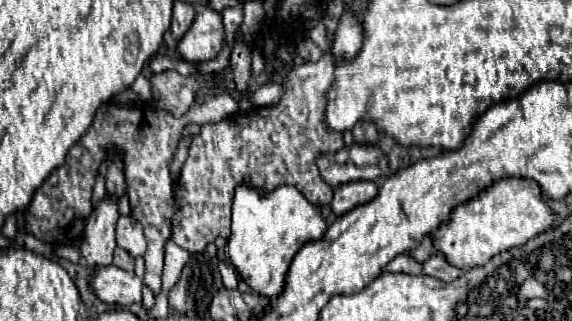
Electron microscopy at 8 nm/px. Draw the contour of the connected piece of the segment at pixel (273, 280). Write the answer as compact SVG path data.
M239 186L233 198L231 238L227 240L227 254L241 280L259 296L275 300L287 280L291 260L299 248L311 240L323 238L327 224L317 206L309 204L293 186L279 186L273 192L259 194L249 186Z

